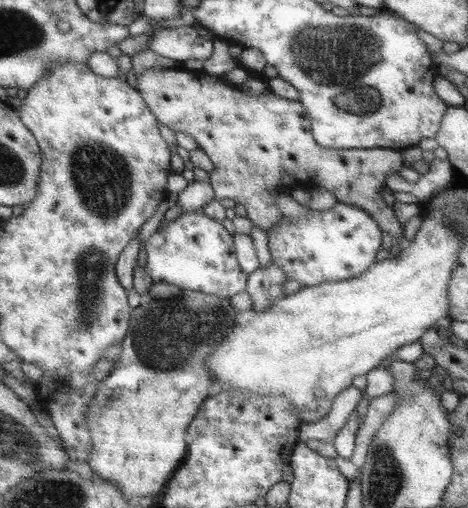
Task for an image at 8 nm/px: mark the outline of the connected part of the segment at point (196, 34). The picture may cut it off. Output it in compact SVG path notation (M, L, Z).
M193 25L177 28L174 28L173 26L168 28L161 26L155 31L155 34L150 40L149 47L147 48L150 48L153 52L161 55L162 57L173 59L176 62L181 62L181 64L189 59L207 61L211 58L211 54L213 54L214 50L212 38Z

